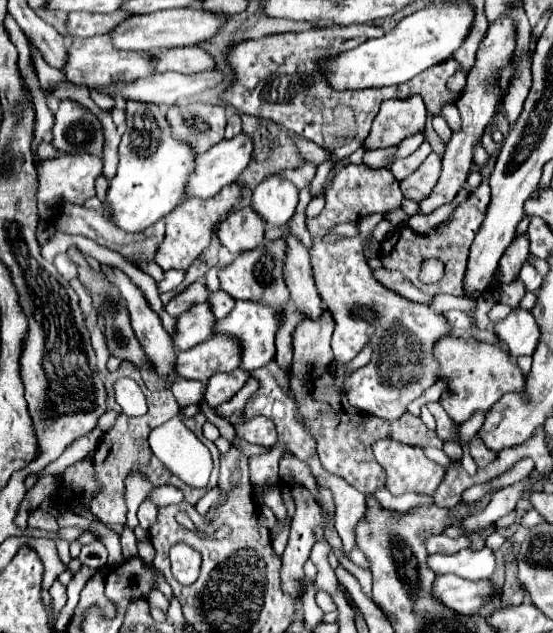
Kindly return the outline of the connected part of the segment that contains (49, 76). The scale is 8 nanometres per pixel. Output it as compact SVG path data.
M31 47L31 55L33 55L33 59L35 59L35 69L37 69L37 73L39 73L41 87L43 87L43 91L45 91L45 95L49 95L51 85L55 85L55 83L59 83L59 81L65 81L65 75L61 75L59 69L49 67L47 61L43 59L43 55L41 55L35 47Z

